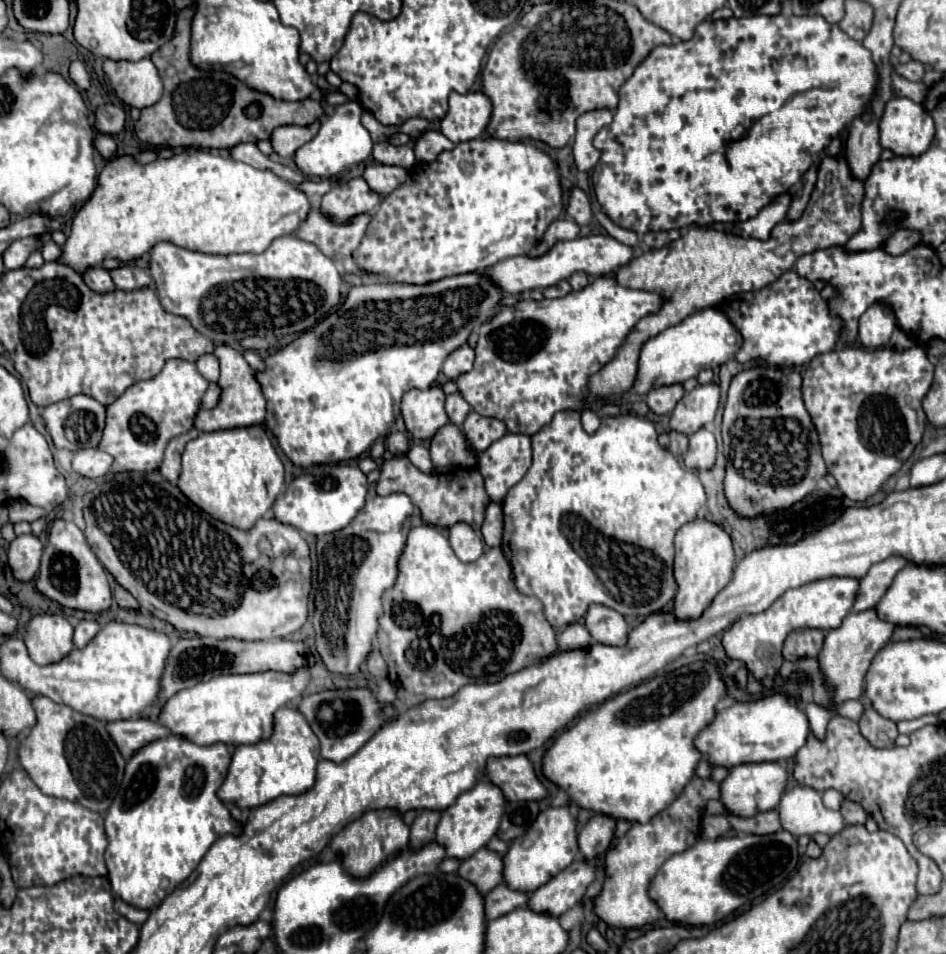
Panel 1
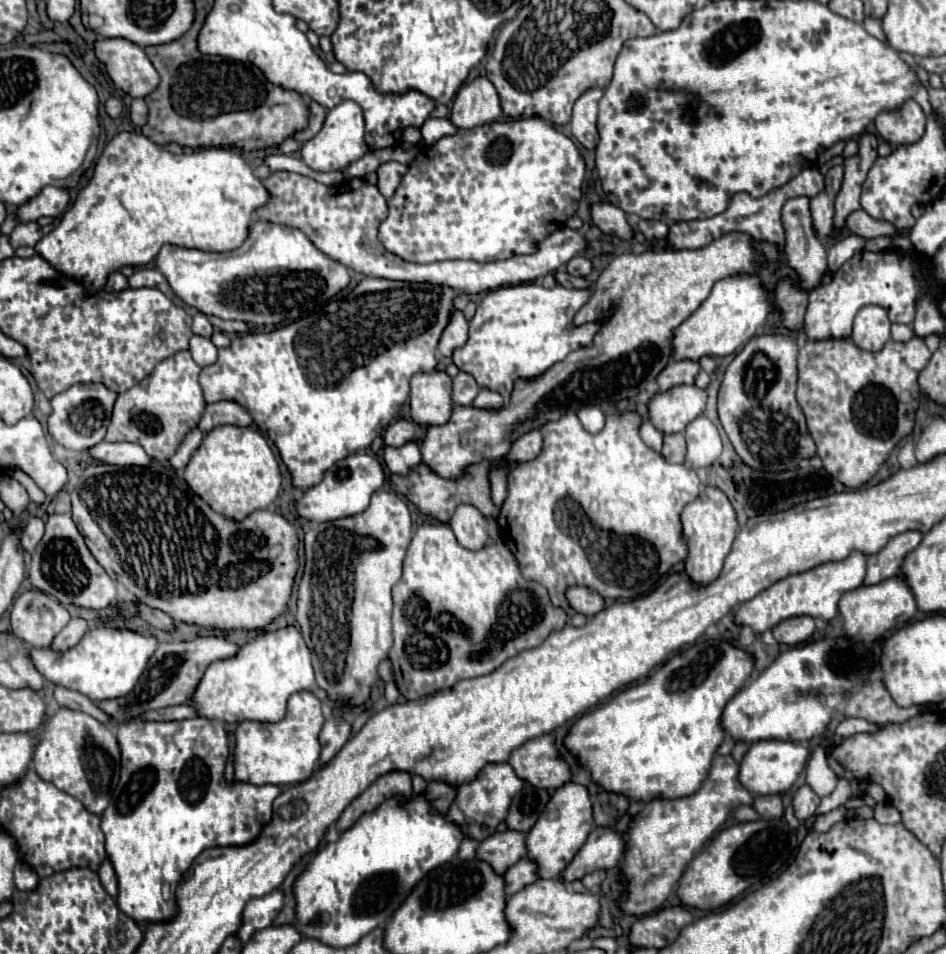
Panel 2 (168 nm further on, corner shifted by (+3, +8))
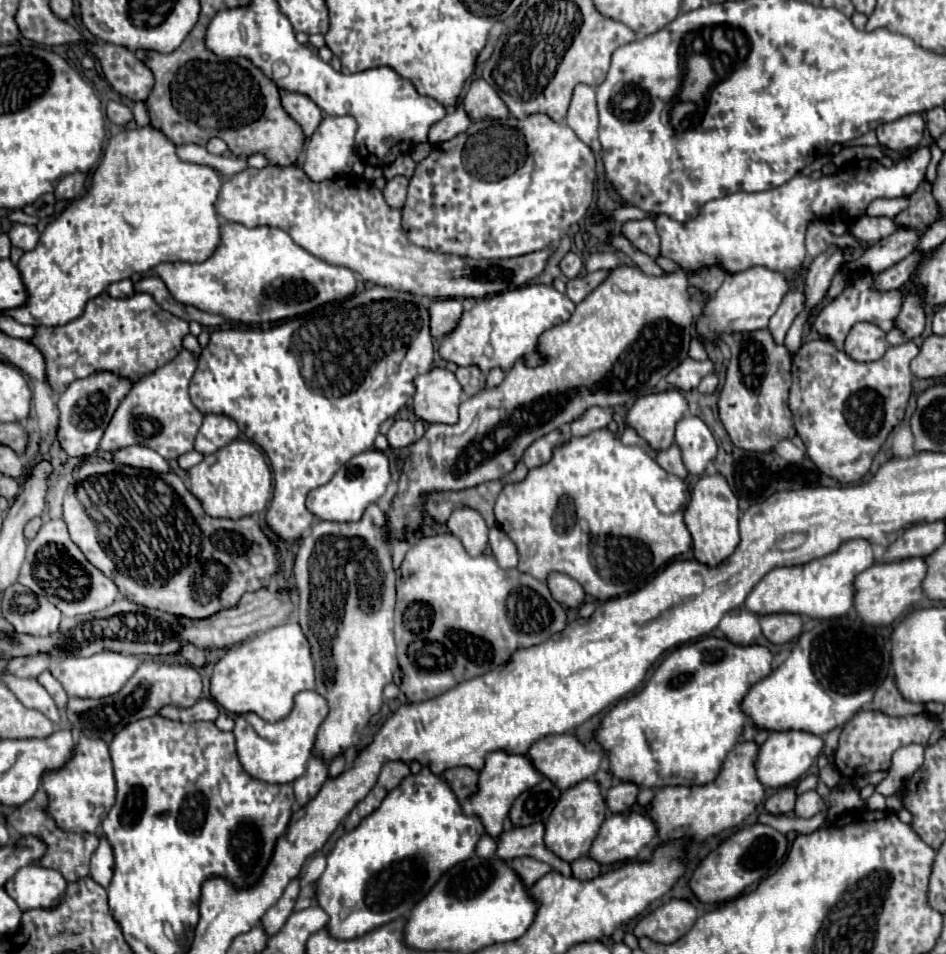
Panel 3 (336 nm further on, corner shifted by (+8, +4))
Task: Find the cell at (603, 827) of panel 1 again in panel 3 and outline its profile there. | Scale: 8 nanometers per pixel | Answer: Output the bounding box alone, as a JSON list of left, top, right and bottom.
[606,782,638,814]

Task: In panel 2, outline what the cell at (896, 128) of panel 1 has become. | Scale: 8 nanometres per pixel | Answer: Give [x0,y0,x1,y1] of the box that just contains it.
[875,100,927,146]

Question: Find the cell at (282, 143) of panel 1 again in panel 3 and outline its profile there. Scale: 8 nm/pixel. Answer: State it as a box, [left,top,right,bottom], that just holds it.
[282,92,322,138]

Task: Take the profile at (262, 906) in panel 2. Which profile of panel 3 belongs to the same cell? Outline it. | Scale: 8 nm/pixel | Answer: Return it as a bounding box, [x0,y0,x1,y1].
[262,880,298,934]

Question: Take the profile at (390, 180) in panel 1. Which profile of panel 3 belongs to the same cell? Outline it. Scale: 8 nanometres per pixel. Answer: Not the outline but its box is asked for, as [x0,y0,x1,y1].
[382,176,408,208]

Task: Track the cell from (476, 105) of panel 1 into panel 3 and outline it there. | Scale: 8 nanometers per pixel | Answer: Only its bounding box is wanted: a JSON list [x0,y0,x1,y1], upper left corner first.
[464,78,508,120]

